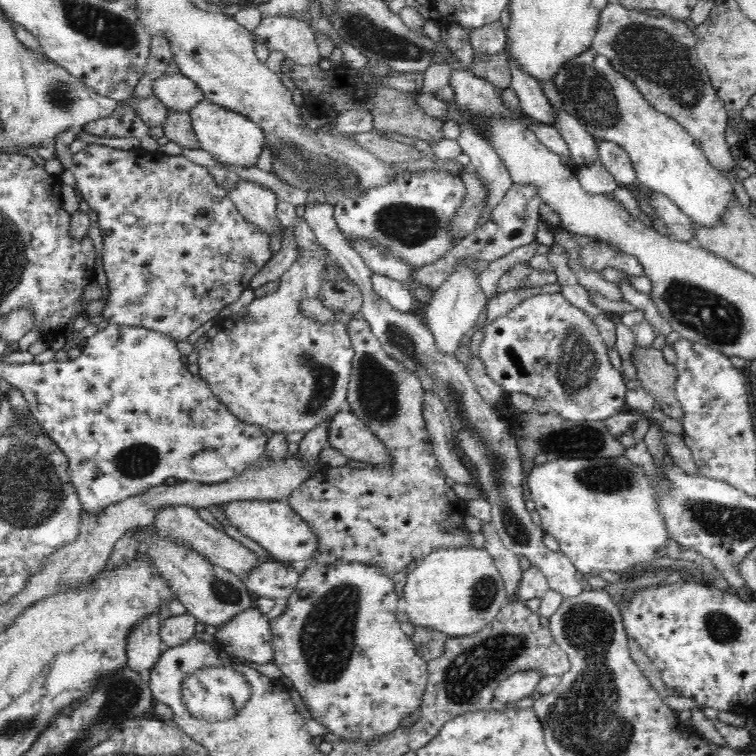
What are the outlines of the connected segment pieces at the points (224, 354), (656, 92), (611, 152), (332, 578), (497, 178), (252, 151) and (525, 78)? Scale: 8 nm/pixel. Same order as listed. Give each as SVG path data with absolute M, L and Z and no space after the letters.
M277 201L277 217L284 228L293 228L295 242L302 249L300 260L280 279L279 290L264 297L256 297L253 302L237 315L224 315L223 331L217 320L214 326L204 333L193 345L199 352L196 373L206 381L210 390L234 413L234 416L255 424L270 428L274 432L308 432L316 428L326 416L334 416L347 408L347 392L352 378L354 347L344 322L330 320L320 322L302 315L299 303L307 297L317 297L320 287L329 273L334 273L333 262L327 258L327 251L318 245L314 231L308 227L302 211L294 204Z
M619 2L608 3L602 9L600 22L598 25L598 32L591 47L598 52L598 54L606 56L606 58L610 61L610 65L612 65L612 67L614 67L618 73L622 73L626 79L634 83L634 87L636 87L636 89L638 89L638 91L644 95L644 99L646 99L646 102L650 103L652 108L658 110L658 112L667 114L671 119L674 119L678 124L681 124L686 129L686 132L689 132L696 140L700 140L702 143L702 149L705 152L705 157L718 170L724 173L726 170L728 170L728 168L733 168L732 153L730 153L729 146L725 141L726 125L728 124L728 117L726 114L728 114L728 112L726 112L724 101L717 95L716 90L714 90L714 87L712 86L707 68L700 64L700 59L697 55L695 33L690 30L685 21L676 20L668 15L663 15L663 17L650 16L648 14L644 14L644 12L630 10L625 6L622 6Z
M598 141L599 160L606 170L621 184L638 184L633 162L629 154L612 141Z
M357 560L342 561L332 564L323 562L310 562L306 569L299 576L295 591L287 598L286 610L278 616L269 620L270 630L272 631L272 642L274 649L274 660L278 668L287 676L296 687L302 700L307 704L308 710L312 713L313 720L328 727L328 731L341 738L341 741L362 741L366 744L375 737L389 734L402 726L403 719L412 712L420 708L422 702L422 692L428 682L427 660L424 660L417 651L416 645L410 636L407 636L400 627L400 621L396 619L396 612L399 611L399 596L395 591L393 577L378 568L376 564L364 564Z
M472 125L462 127L457 141L462 147L463 153L469 156L469 164L474 167L474 171L486 191L484 208L482 208L478 224L476 224L476 230L478 230L478 228L484 228L483 224L490 220L493 210L510 190L513 185L512 177L502 161L498 159L496 151L486 141L486 137L476 127L472 127Z
M208 99L199 102L190 112L193 129L202 150L212 154L214 160L236 166L236 168L254 168L260 153L265 148L265 136L258 124L250 121L238 112L218 106Z
M509 61L511 70L511 88L515 90L519 100L518 114L527 115L545 125L555 126L557 112L544 95L540 83L532 76L524 73L516 61Z

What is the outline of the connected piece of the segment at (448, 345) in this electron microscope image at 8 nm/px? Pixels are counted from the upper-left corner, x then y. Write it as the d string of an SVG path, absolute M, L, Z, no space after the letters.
M465 257L460 259L454 271L447 277L444 284L440 284L437 290L434 291L432 302L426 307L426 320L430 332L436 339L436 346L446 354L456 352L456 349L461 346L463 337L470 332L472 326L476 324L478 316L485 310L488 297L484 295L480 284L480 274L474 272L472 267L476 264L476 257Z

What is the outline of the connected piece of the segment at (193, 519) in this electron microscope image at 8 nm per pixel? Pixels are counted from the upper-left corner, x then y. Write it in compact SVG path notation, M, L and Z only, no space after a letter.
M193 507L162 508L162 512L155 518L153 525L158 531L162 533L169 532L173 538L189 544L196 552L204 555L210 563L232 572L241 581L250 574L251 570L265 563L252 550L243 546L242 543L237 542L223 531L212 527L210 523L204 521Z

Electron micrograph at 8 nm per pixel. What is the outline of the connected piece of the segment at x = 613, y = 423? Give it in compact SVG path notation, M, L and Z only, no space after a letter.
M638 412L618 413L603 421L610 434L626 448L644 441L652 423L650 419Z

